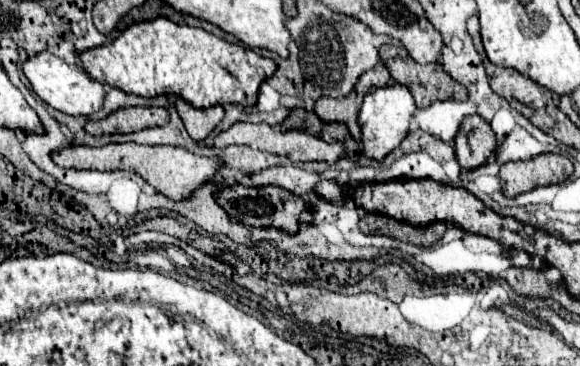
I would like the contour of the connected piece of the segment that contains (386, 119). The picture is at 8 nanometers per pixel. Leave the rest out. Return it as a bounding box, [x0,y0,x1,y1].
[358,83,416,161]

